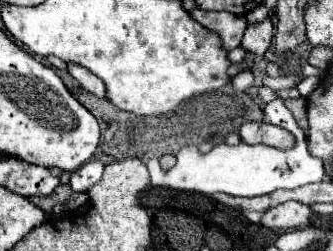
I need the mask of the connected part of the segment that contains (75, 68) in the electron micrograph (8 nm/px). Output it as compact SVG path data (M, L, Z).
M68 63L68 73L70 73L86 91L94 93L96 97L104 97L104 95L106 95L102 79L98 79L96 75L92 75L92 71L88 71L86 67L76 65L76 63Z

